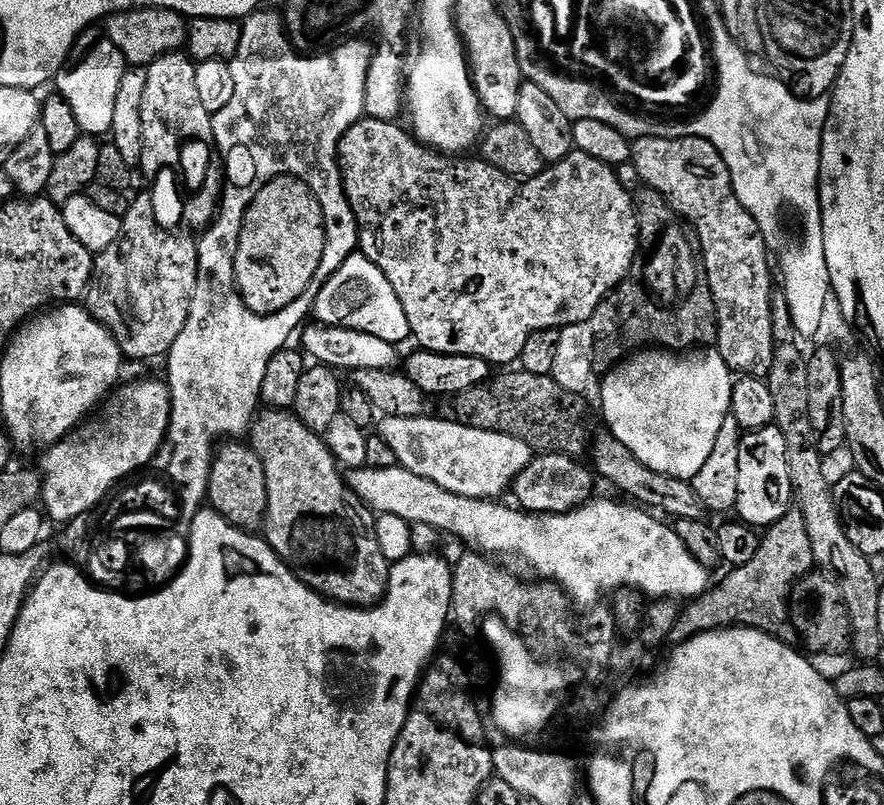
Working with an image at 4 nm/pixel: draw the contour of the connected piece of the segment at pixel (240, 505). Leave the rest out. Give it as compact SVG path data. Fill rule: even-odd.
M232 440L215 451L209 468L206 498L209 505L212 504L213 508L232 524L231 527L252 532L263 525L264 513L268 511L265 467L262 466L260 456L249 445L240 443L242 442Z

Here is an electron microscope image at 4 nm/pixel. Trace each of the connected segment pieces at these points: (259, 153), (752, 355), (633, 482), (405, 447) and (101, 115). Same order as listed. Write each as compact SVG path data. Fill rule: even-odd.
M257 10L243 21L237 50L230 57L234 78L233 100L221 112L215 113L214 120L227 132L236 132L230 134L227 141L235 142L236 148L226 148L234 150L226 152L226 156L232 159L232 180L236 180L240 188L262 190L264 184L277 176L297 176L311 185L313 194L321 204L325 224L325 252L321 262L324 268L320 268L316 284L308 288L308 296L304 296L304 304L300 304L300 312L304 312L304 308L312 312L322 286L339 270L342 262L346 262L346 258L357 251L360 242L360 226L356 223L356 215L344 193L338 153L346 130L350 130L350 126L357 124L365 115L364 95L368 67L374 52L364 44L340 42L331 50L324 50L319 54L298 54L286 31L285 17L280 12L264 11ZM284 168L292 168L292 171L287 174Z
M685 135L679 138L642 136L633 139L631 145L630 161L637 167L643 183L658 190L677 217L696 227L694 236L698 241L698 251L702 257L704 272L708 276L708 285L716 307L714 339L720 343L717 345L722 358L733 373L757 378L767 377L778 343L778 336L772 333L772 268L768 265L770 249L768 241L760 233L760 227L735 196L731 174L726 162L720 156L720 151L709 140Z
M605 434L605 436L597 438L596 445L592 448L592 464L591 467L594 469L595 475L599 479L601 476L606 483L613 484L618 491L625 492L629 496L625 496L629 501L640 506L647 506L652 510L665 508L676 520L697 519L698 501L691 483L650 470L625 444L618 442L615 436Z
M425 414L418 417L384 416L378 428L379 435L384 438L392 438L396 444L392 450L398 450L399 462L406 462L410 471L419 476L425 476L427 480L433 480L439 488L445 488L447 492L453 492L466 498L478 498L490 500L500 498L504 491L515 485L518 474L526 470L526 466L534 459L532 448L526 442L522 442L513 436L507 436L501 432L490 430L478 430L470 426L462 426L455 420L443 418L430 418Z
M89 30L76 41L72 55L60 68L54 81L55 91L74 110L81 133L86 136L104 138L111 133L114 122L114 102L118 98L118 86L126 71L122 50L103 31Z

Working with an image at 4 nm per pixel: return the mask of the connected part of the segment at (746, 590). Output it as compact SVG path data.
M791 510L760 537L758 554L745 564L737 564L720 585L700 596L693 596L681 607L667 643L685 644L707 632L719 632L737 626L756 628L785 642L797 639L788 614L792 585L817 567L804 520L799 511Z

